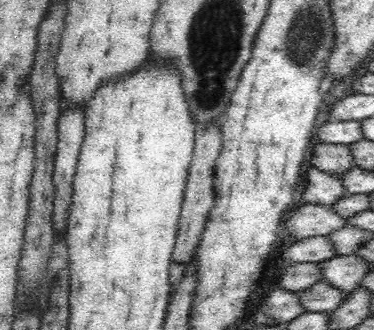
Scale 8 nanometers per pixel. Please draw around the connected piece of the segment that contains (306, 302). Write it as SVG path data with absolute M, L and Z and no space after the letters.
M325 281L315 283L295 294L299 296L305 311L313 313L328 313L337 309L348 295Z

